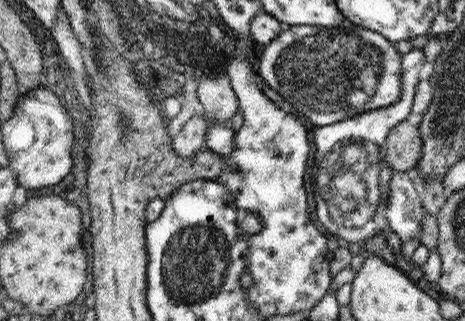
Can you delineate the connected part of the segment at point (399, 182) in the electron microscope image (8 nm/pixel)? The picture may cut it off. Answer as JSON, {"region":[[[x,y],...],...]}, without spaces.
{"region":[[[394,171],[386,208],[390,228],[398,234],[403,243],[420,238],[425,208],[406,171]]]}

